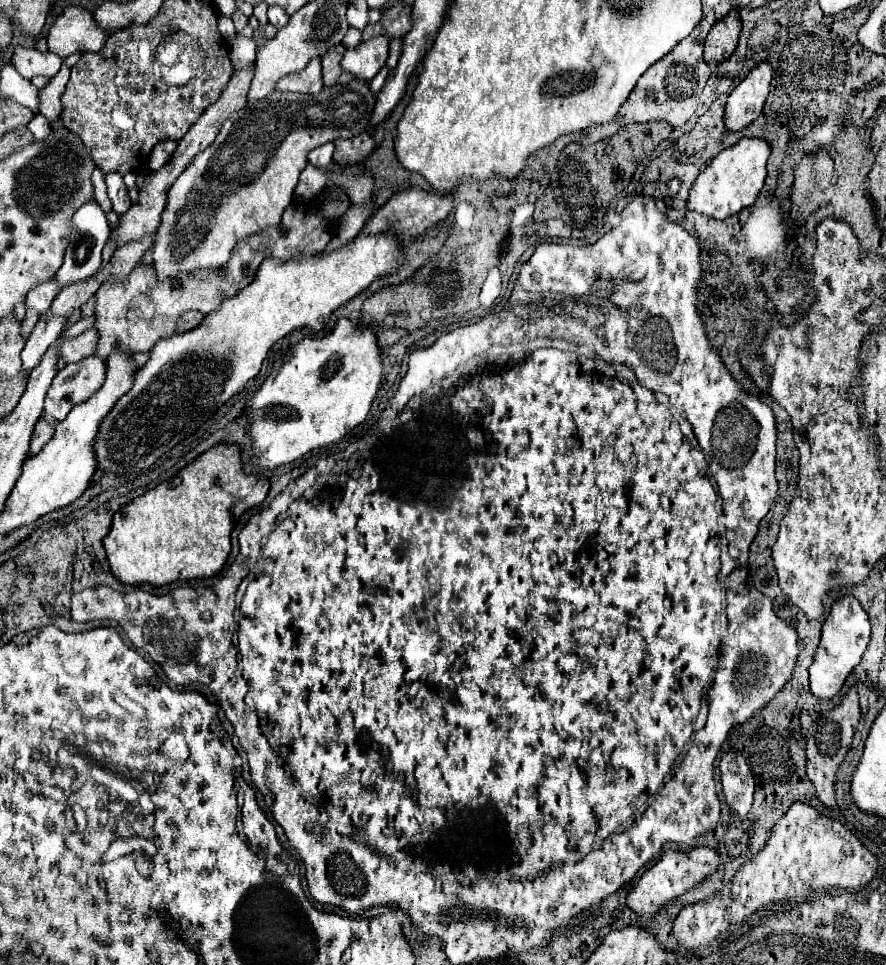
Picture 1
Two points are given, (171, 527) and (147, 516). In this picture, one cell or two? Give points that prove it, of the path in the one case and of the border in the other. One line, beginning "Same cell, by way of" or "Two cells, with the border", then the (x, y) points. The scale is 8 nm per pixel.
Same cell, by way of (159, 514)

